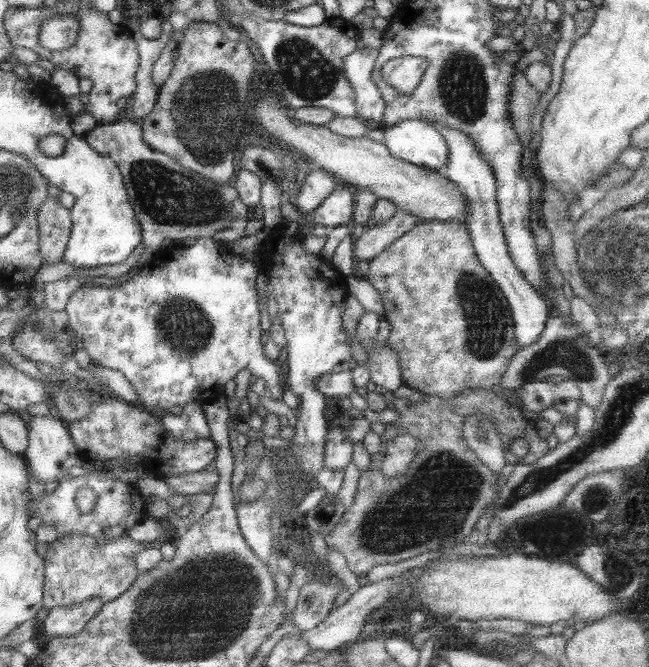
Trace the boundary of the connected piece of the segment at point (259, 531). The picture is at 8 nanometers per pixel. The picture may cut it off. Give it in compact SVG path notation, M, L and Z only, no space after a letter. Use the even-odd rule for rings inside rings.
M263 499L238 506L238 524L243 538L263 562L271 558L273 550L271 514L273 508Z

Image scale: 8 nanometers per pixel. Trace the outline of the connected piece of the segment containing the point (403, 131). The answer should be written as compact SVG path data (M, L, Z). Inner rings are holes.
M410 119L383 129L383 144L395 158L443 174L447 145L433 126Z

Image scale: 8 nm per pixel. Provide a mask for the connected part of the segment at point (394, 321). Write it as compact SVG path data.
M458 218L447 220L419 221L413 228L405 234L396 238L387 248L379 251L377 256L373 256L358 269L358 275L364 278L380 296L382 307L384 308L384 319L389 323L389 334L386 345L396 352L400 377L404 386L415 388L423 394L436 399L447 400L459 392L467 389L489 389L496 390L500 374L505 370L507 361L518 351L518 344L514 339L514 330L510 310L502 292L498 286L489 278L477 262L466 225Z

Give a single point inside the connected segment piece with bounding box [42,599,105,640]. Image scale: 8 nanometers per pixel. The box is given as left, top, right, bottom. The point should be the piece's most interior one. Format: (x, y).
(60, 622)

